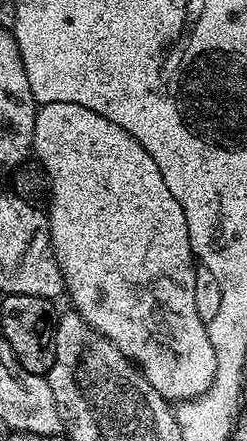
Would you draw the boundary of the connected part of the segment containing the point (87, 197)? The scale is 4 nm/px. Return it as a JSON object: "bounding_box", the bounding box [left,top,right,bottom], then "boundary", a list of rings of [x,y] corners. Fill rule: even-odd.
{"bounding_box":[33,102,217,404],"boundary":[[[45,102],[36,109],[35,112],[35,144],[33,147],[34,157],[37,159],[38,165],[41,167],[42,173],[45,175],[46,181],[49,183],[49,194],[51,190],[51,210],[47,214],[47,226],[51,229],[51,247],[55,253],[57,264],[63,273],[63,285],[65,287],[66,297],[71,297],[70,305],[76,312],[92,326],[97,333],[103,334],[110,340],[115,347],[123,354],[127,355],[138,369],[142,370],[143,375],[149,380],[149,384],[153,384],[153,388],[157,388],[157,392],[164,394],[172,403],[178,404],[186,402],[192,396],[198,396],[207,392],[208,386],[215,378],[217,372],[217,356],[213,352],[213,344],[207,341],[207,323],[202,322],[201,316],[197,316],[197,304],[193,304],[193,284],[195,283],[196,259],[191,253],[191,245],[189,244],[189,228],[185,224],[185,212],[181,212],[181,208],[177,204],[177,200],[173,200],[173,196],[169,192],[169,188],[165,188],[165,180],[161,180],[161,172],[157,168],[157,164],[153,164],[153,160],[145,152],[145,148],[141,148],[139,141],[129,132],[125,132],[125,128],[121,128],[117,124],[113,124],[113,120],[109,120],[105,116],[101,116],[97,112],[93,112],[89,108],[81,108],[81,104],[65,104],[64,102]]]}

